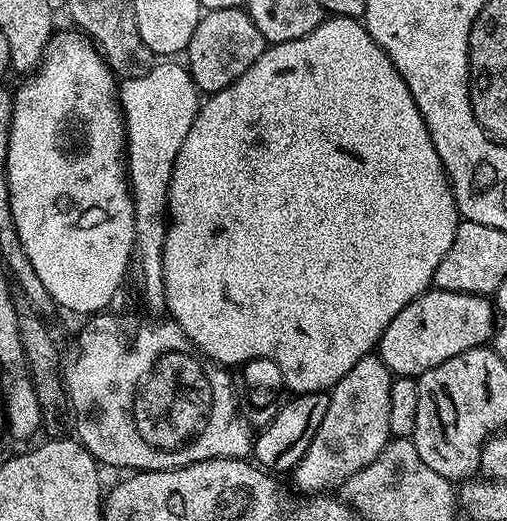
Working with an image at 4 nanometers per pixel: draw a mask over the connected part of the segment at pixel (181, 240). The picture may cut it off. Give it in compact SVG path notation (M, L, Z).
M329 17L322 21L311 33L307 33L307 37L299 37L295 41L266 46L265 52L259 57L259 61L255 61L255 65L251 65L251 69L247 69L247 73L243 73L243 77L239 77L231 85L227 85L227 89L212 92L206 99L209 100L206 103L204 100L198 106L197 116L191 125L191 131L187 133L187 139L183 141L183 149L179 149L179 157L175 157L175 165L169 182L169 210L167 212L165 248L163 249L164 310L167 312L168 318L179 324L183 329L183 333L187 333L189 340L197 346L197 350L201 352L204 358L211 359L213 362L222 364L229 369L233 369L233 366L236 368L238 365L244 365L252 359L270 359L275 361L275 365L279 365L279 369L283 369L285 385L290 392L299 395L308 391L328 392L343 377L347 377L347 373L351 373L355 361L359 361L376 348L381 339L381 334L385 332L387 325L391 325L394 317L415 297L419 297L425 291L430 290L435 277L435 269L439 269L439 261L443 261L447 249L451 249L451 241L455 241L455 229L459 222L459 212L457 203L453 200L453 188L449 185L449 177L445 173L443 161L439 157L439 153L435 153L431 133L419 113L419 105L415 105L415 97L411 97L411 89L407 89L403 77L399 77L399 73L386 51L369 36L369 32L355 19Z

